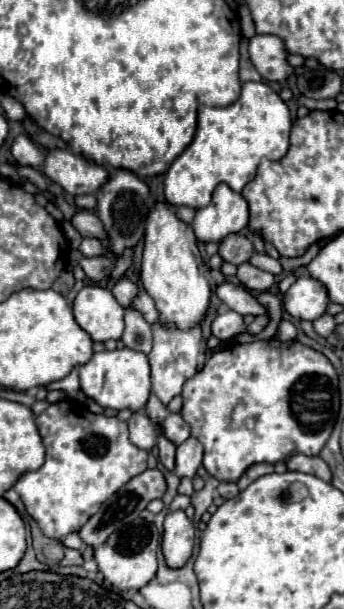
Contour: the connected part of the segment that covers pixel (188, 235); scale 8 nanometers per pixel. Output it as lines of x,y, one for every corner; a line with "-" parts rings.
156,201
148,213
148,229
144,237
146,239
140,281
144,291
156,301
160,321
176,325
180,329
196,325
208,309
210,285
206,279
206,267
200,257
200,249
192,227
178,219
170,203

